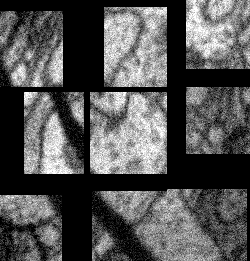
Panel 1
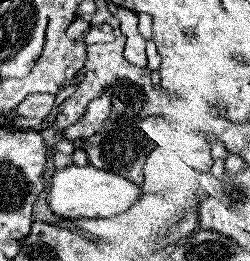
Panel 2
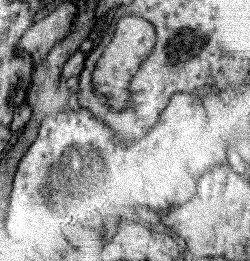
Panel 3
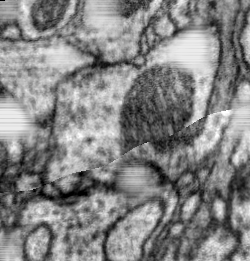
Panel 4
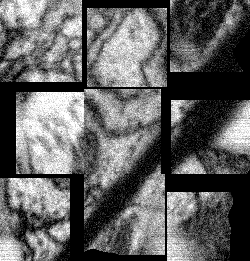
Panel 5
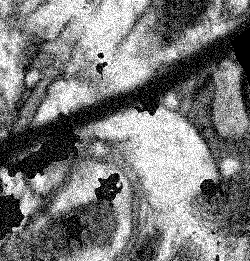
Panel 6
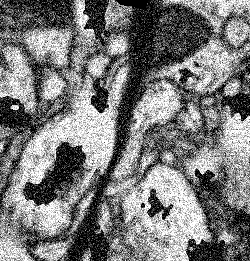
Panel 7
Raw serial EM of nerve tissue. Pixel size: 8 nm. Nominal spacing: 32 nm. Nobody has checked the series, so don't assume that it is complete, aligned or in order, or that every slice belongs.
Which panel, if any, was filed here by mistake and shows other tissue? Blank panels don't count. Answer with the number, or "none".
2

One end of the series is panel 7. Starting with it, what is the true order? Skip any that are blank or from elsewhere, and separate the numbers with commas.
7, 5, 6, 3, 1, 4

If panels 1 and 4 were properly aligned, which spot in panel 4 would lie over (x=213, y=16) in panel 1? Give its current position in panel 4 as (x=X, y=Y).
(x=41, y=231)

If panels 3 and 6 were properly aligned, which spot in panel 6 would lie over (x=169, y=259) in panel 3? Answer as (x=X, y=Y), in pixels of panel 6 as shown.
(x=122, y=201)

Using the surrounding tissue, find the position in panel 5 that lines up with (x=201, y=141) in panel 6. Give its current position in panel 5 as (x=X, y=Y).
(x=200, y=164)

